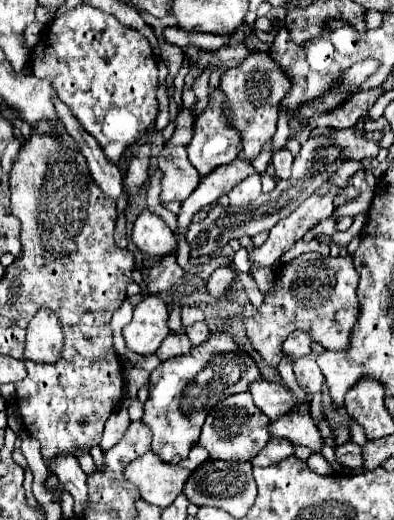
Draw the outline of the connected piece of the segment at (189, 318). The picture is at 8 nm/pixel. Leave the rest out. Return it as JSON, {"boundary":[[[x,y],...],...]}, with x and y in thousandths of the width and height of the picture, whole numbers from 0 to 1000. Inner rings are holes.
{"boundary":[[[495,585],[490,588],[464,588],[464,627],[470,631],[495,623],[495,619],[510,619],[510,615],[520,615],[520,604],[505,588],[495,588]]]}

